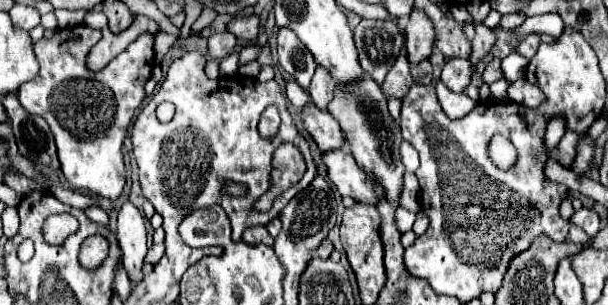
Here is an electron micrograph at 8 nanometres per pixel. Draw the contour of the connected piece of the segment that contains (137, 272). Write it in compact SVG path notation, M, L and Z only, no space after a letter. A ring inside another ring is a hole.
M127 201L119 211L117 221L117 241L123 251L123 267L133 285L143 281L143 263L147 255L147 229L145 219L139 209Z

